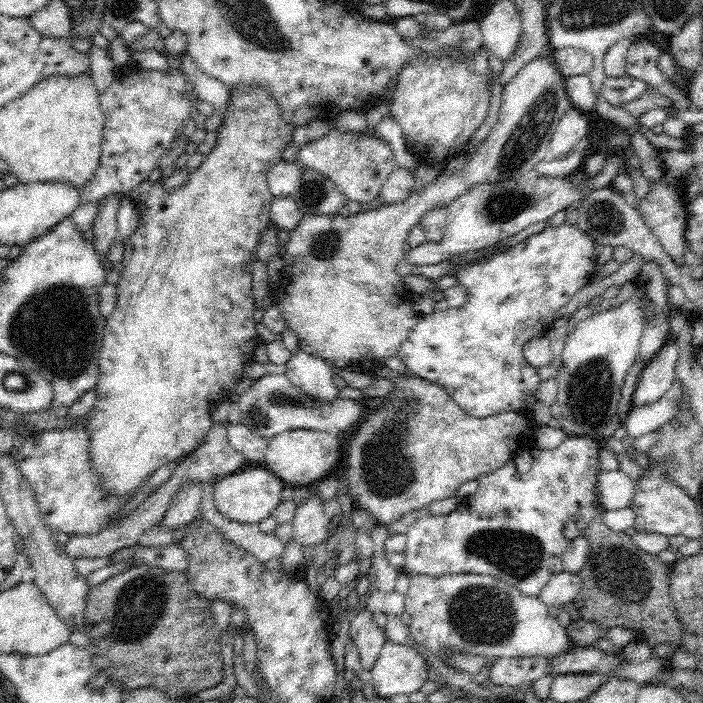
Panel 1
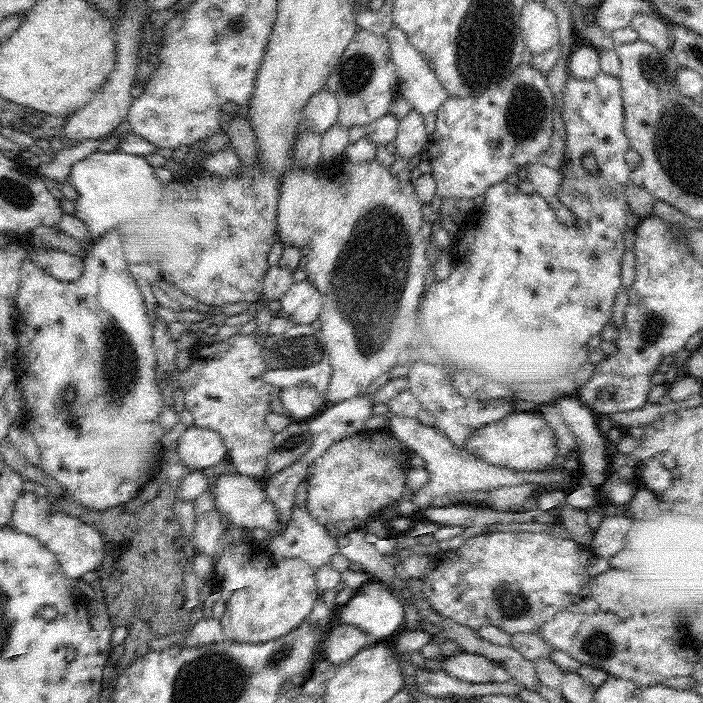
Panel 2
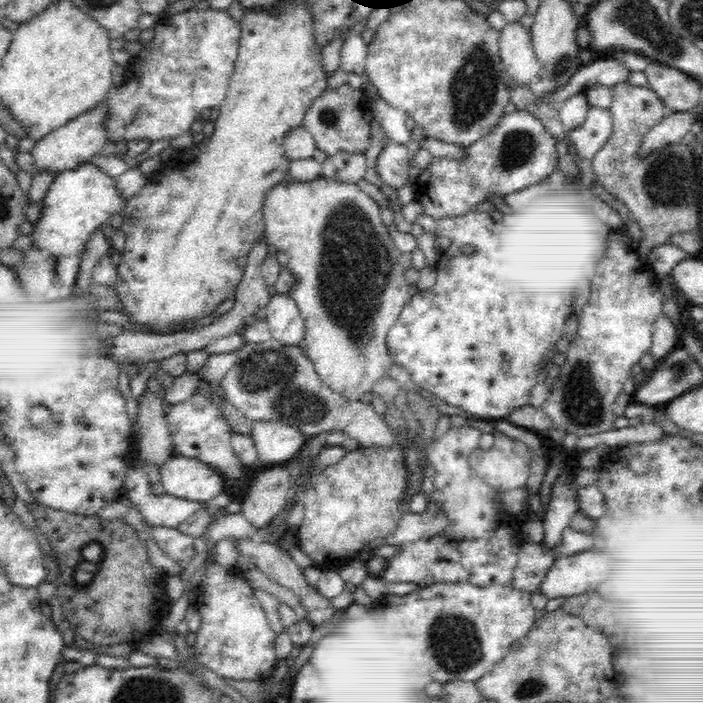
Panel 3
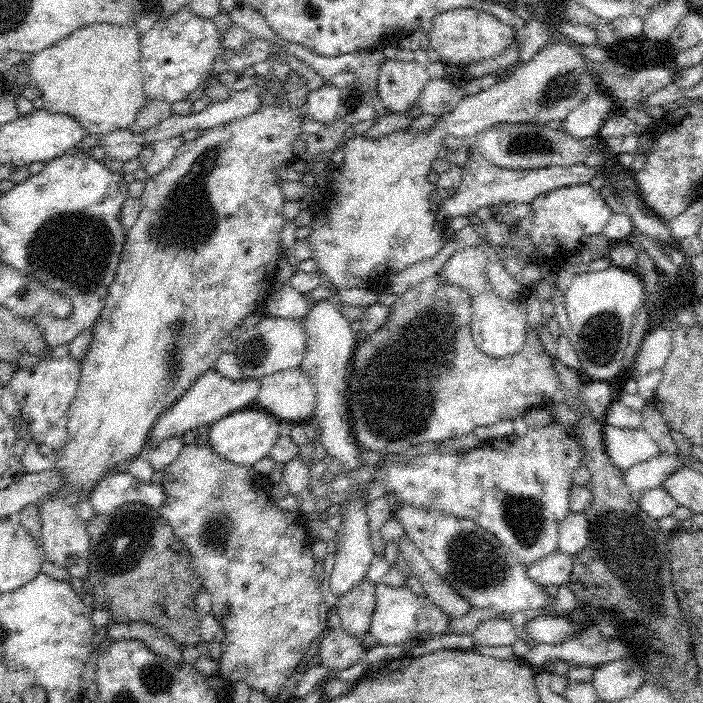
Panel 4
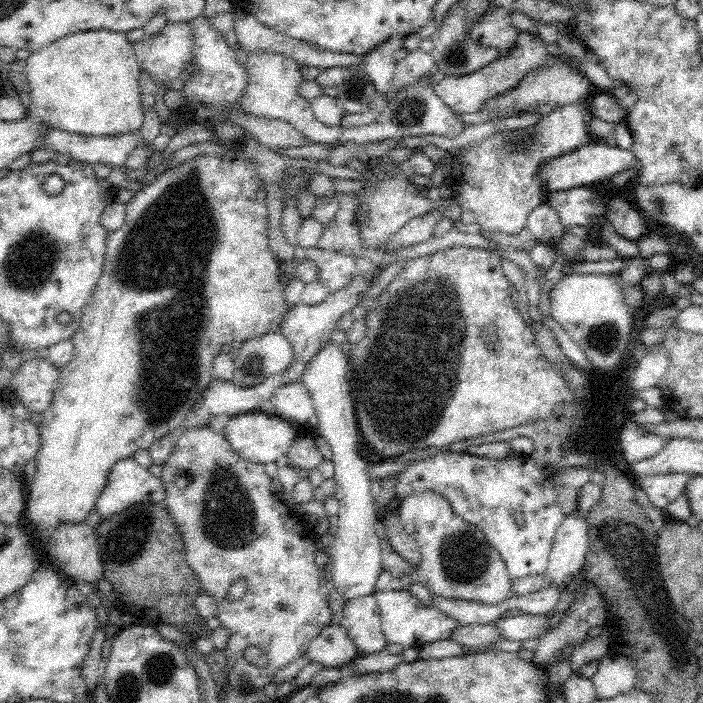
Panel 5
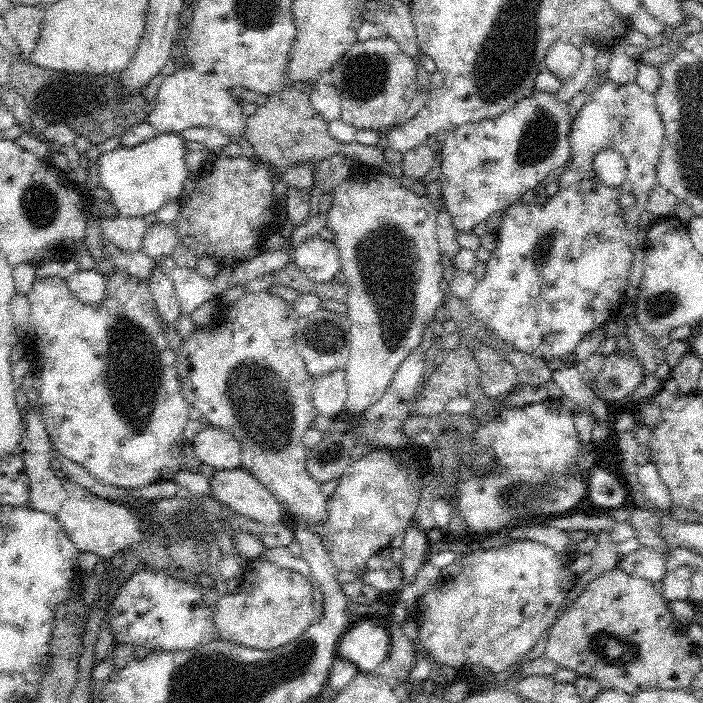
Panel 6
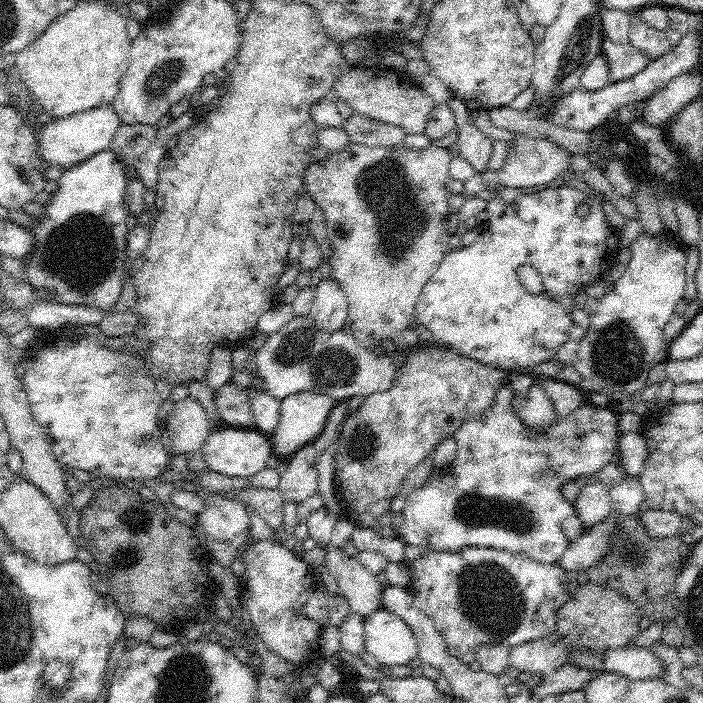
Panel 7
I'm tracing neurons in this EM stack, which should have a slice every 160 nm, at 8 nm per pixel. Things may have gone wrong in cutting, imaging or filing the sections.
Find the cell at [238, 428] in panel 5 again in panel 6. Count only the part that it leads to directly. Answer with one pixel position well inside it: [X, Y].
[214, 447]

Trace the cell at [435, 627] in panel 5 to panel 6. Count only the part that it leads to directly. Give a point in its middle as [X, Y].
[367, 645]

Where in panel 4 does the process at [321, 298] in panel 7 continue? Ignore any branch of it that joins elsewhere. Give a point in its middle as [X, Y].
[330, 346]

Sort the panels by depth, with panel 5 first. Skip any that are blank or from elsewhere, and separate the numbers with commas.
5, 4, 1, 7, 3, 2, 6

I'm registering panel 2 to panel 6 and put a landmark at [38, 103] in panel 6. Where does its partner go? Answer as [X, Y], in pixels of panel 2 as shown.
[8, 124]

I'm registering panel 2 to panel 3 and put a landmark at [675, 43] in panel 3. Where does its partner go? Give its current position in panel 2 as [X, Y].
[675, 0]

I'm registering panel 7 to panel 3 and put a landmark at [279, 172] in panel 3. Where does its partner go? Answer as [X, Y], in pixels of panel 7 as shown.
[308, 142]

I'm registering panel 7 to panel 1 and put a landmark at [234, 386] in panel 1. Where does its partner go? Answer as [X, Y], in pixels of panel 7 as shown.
[257, 337]

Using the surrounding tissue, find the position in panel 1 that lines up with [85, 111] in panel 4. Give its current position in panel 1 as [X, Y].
[50, 183]

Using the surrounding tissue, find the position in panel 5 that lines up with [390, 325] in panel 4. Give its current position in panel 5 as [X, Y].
[386, 339]

